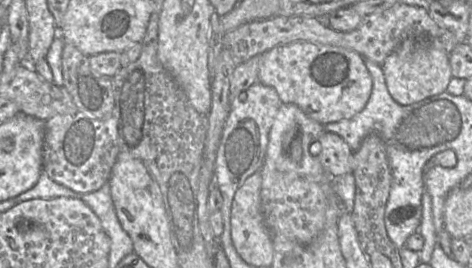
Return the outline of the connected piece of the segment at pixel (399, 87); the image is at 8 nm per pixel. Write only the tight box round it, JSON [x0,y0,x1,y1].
[382,41,452,105]

